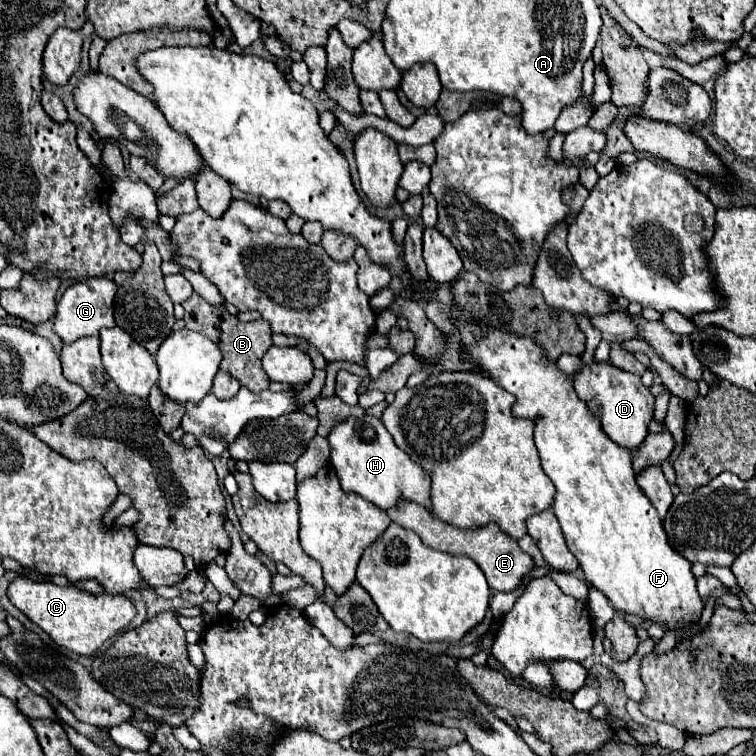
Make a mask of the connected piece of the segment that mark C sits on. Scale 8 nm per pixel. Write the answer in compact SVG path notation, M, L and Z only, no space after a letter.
M18 575L14 581L10 581L8 599L32 623L42 627L60 647L66 647L78 655L92 655L116 631L128 627L136 615L132 601L124 595L92 595L76 585L58 587L54 583L36 583L24 575Z

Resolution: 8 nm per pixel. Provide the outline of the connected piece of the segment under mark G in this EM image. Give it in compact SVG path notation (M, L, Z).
M92 277L92 279L70 285L64 291L62 299L58 301L58 311L54 317L54 333L62 339L64 345L70 345L76 339L92 337L92 335L98 335L100 329L112 327L114 325L114 311L112 311L114 295L116 295L116 285L112 285L112 279L106 279L106 277Z

